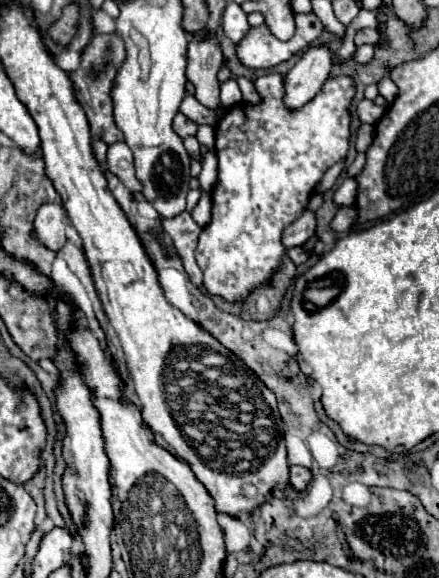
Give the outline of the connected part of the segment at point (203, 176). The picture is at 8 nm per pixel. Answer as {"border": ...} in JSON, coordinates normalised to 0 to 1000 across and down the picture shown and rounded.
{"border":[[[478,260],[460,280],[460,298],[451,304],[451,315],[456,315],[456,325],[465,332],[483,332],[487,318],[497,311],[497,273],[492,266]]]}

